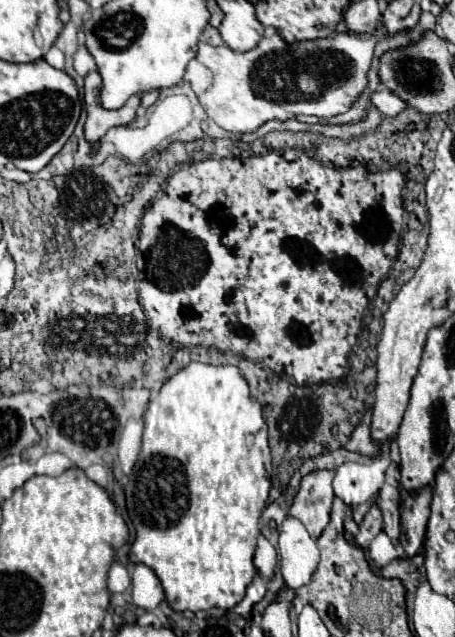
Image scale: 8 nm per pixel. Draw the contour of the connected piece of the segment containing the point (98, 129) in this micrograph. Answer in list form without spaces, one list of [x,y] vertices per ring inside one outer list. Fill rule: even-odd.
[[[91,71],[85,77],[85,85],[83,85],[83,103],[85,103],[85,111],[87,111],[85,139],[89,143],[99,141],[111,127],[129,125],[135,119],[135,113],[139,107],[139,97],[133,95],[123,105],[123,109],[107,111],[99,103],[99,89],[101,89],[101,75],[97,71]]]

